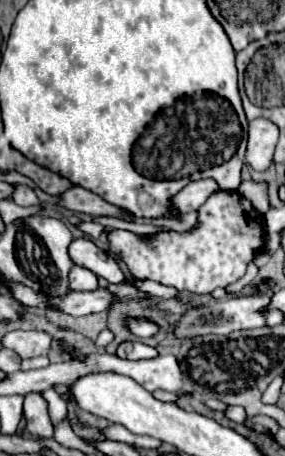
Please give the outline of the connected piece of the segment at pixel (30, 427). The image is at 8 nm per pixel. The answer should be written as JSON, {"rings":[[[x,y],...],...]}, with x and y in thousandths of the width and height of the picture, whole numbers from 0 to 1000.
{"rings":[[[137,862],[88,866],[88,914],[95,914],[95,945],[123,958],[186,958],[186,932],[165,906],[165,879]]]}

